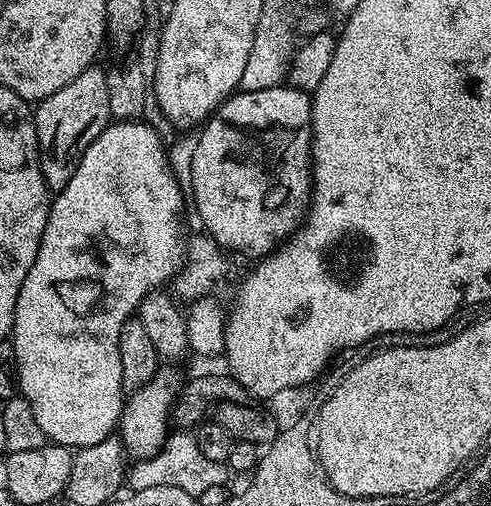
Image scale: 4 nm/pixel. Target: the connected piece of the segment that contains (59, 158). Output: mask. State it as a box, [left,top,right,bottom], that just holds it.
[33,67,111,179]

